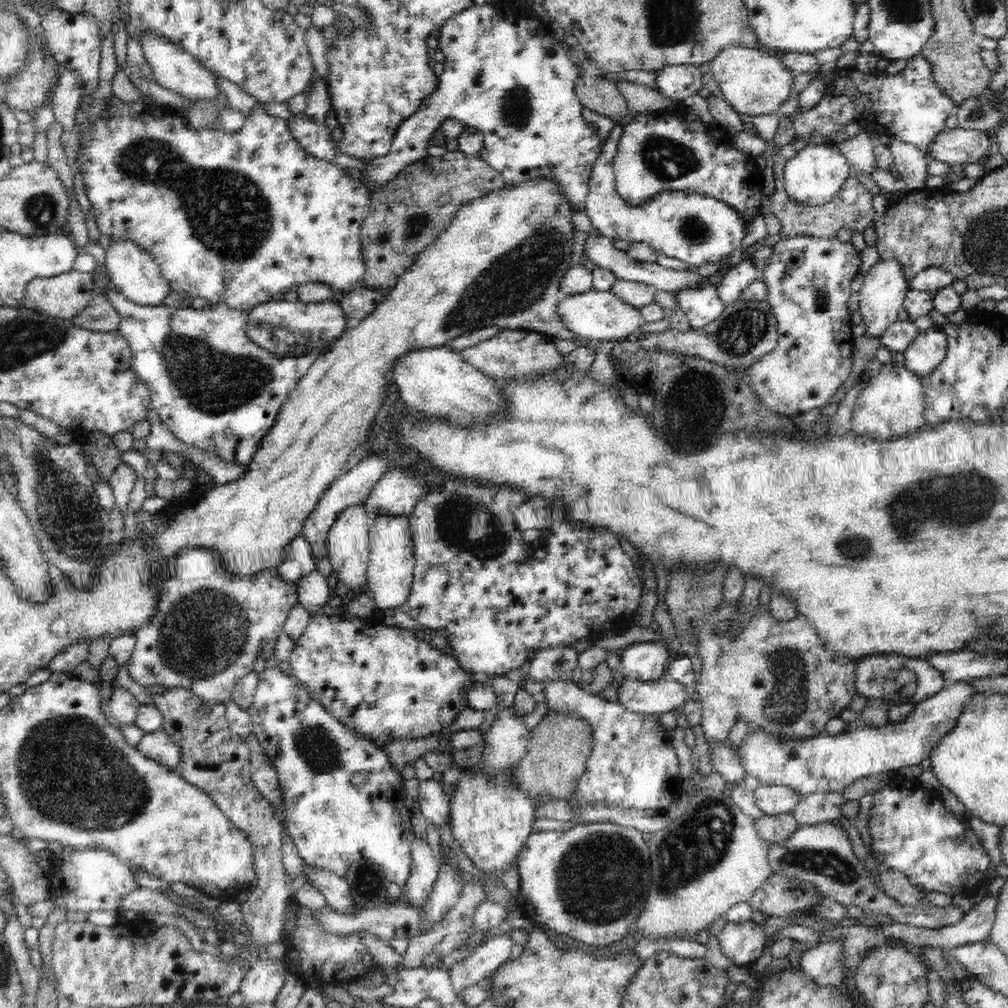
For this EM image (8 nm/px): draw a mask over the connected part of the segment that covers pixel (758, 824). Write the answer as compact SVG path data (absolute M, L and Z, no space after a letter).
M790 812L780 815L763 815L755 820L755 828L760 838L772 845L784 842L800 827L794 819L793 812Z

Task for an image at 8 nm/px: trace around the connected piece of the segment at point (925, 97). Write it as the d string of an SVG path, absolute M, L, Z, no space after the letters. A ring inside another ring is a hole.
M916 55L906 60L906 67L897 74L890 74L884 69L876 69L871 72L864 73L854 68L847 76L840 77L836 74L832 78L832 82L826 85L826 91L822 99L808 112L799 114L793 122L795 136L803 136L809 138L807 144L828 144L828 140L832 138L834 132L844 130L847 124L858 122L863 117L864 124L880 124L885 126L884 132L890 135L896 135L896 138L906 141L906 143L920 149L924 158L929 159L931 152L927 150L931 146L932 139L936 138L945 128L945 120L954 113L955 104L950 96L938 88L936 81L932 76L932 67L924 56Z

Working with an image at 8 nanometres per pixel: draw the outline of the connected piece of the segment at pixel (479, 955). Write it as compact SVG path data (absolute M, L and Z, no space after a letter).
M509 934L494 936L481 945L478 945L470 956L454 964L448 975L454 993L462 996L461 992L467 986L474 986L479 980L487 979L490 972L494 971L508 959L514 940Z

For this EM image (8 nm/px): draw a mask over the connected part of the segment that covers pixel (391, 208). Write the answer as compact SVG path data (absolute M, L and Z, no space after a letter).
M448 151L442 156L427 155L416 163L404 167L394 180L374 191L368 204L368 212L361 226L361 243L363 244L363 259L365 271L362 275L362 285L389 291L394 288L402 276L414 264L416 257L452 222L453 216L465 204L474 198L480 198L492 190L504 188L503 176L494 170L479 156L470 156L460 151Z

